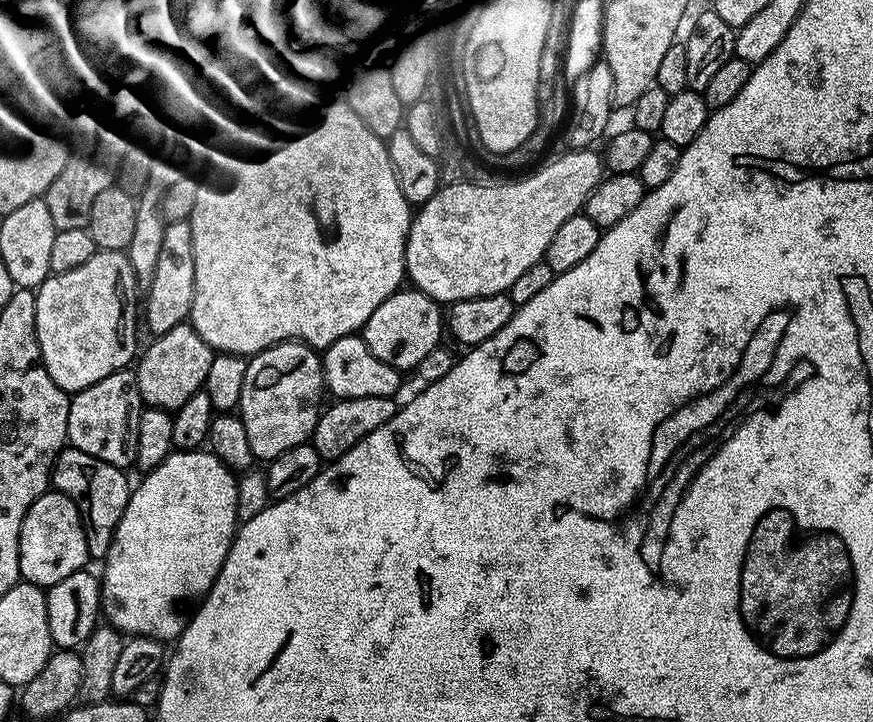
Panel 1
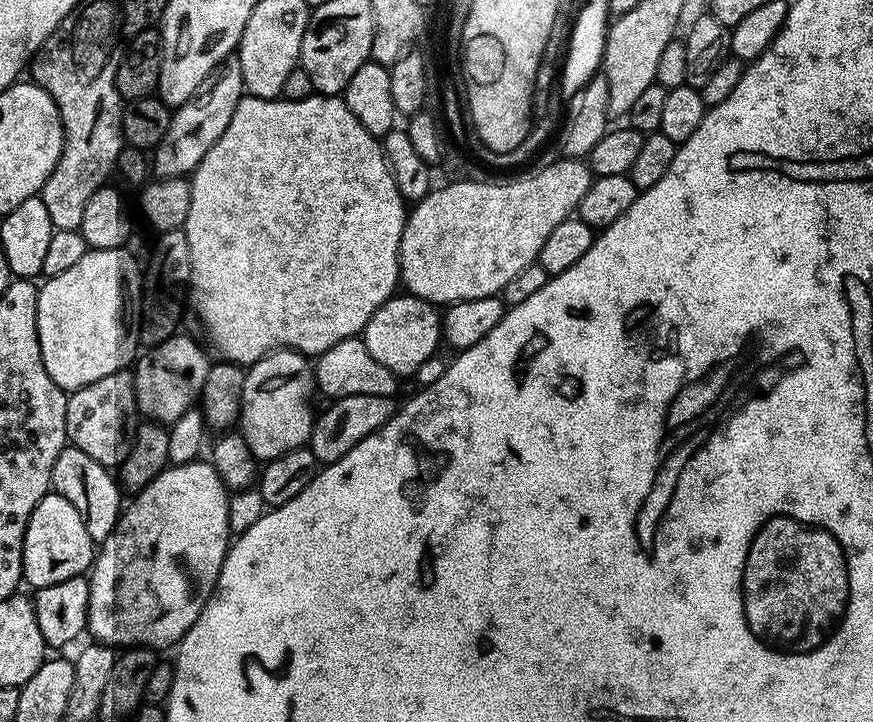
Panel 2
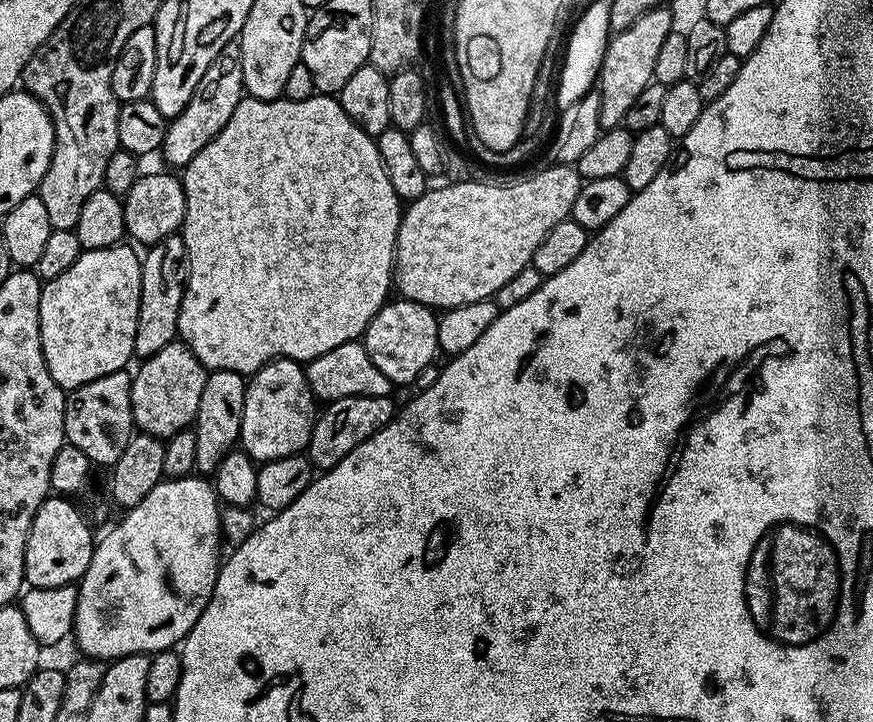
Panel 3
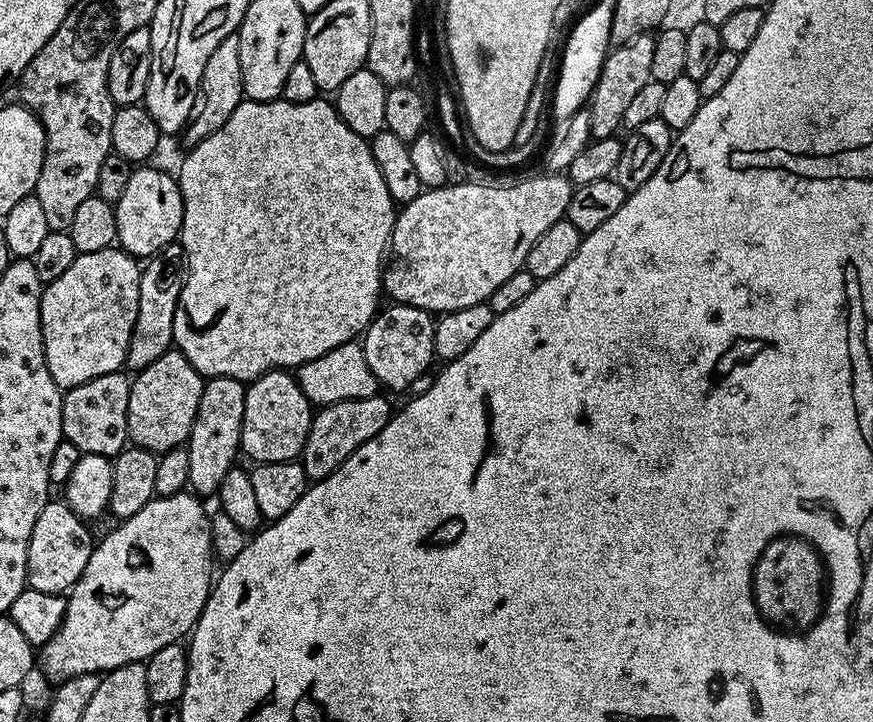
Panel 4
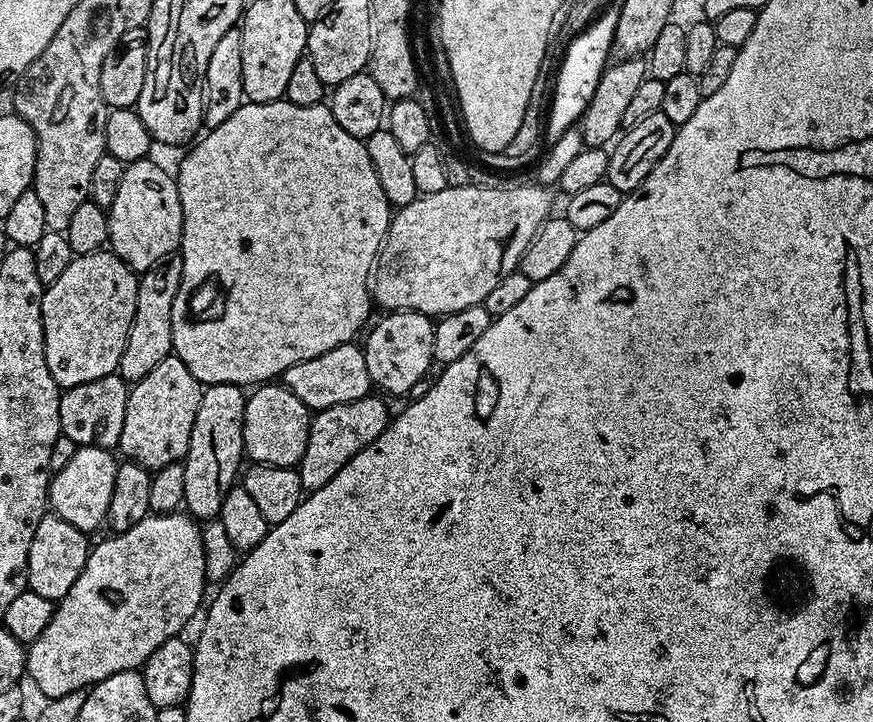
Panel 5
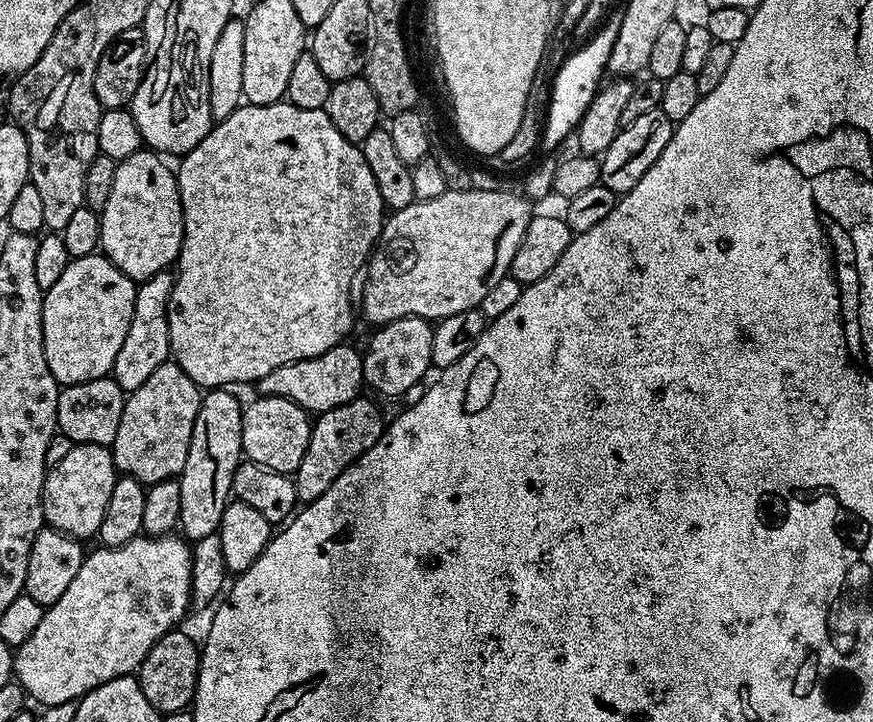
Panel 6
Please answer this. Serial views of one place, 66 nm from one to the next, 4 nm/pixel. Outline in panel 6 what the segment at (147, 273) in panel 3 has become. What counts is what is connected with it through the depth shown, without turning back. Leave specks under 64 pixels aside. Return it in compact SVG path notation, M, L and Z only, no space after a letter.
M165 270L154 274L149 280L143 281L136 289L134 298L134 318L130 318L130 330L126 330L126 342L122 342L122 350L118 350L118 358L114 358L114 366L110 373L112 379L118 382L118 386L125 392L131 394L158 370L158 366L166 363L170 356L168 346L168 296L172 293L172 281L174 279L171 271Z

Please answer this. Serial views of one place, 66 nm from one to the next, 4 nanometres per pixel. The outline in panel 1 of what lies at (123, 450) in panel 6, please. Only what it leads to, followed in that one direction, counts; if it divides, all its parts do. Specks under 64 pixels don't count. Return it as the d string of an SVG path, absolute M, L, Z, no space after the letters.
M188 322L174 326L174 330L166 330L166 334L155 337L151 342L153 344L145 352L143 349L139 353L134 368L136 385L141 401L147 407L161 408L172 414L177 408L186 406L186 402L190 402L190 398L194 398L194 394L203 389L206 374L210 374L214 349Z

